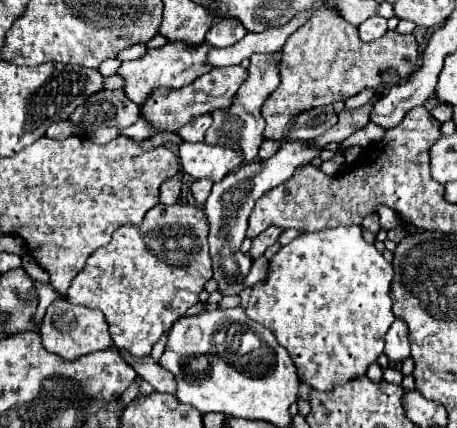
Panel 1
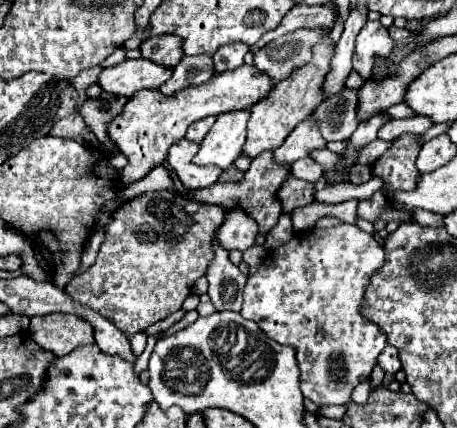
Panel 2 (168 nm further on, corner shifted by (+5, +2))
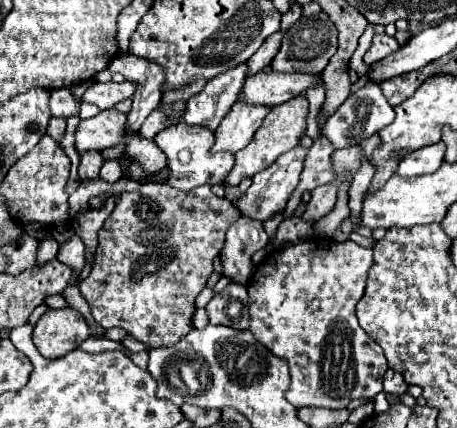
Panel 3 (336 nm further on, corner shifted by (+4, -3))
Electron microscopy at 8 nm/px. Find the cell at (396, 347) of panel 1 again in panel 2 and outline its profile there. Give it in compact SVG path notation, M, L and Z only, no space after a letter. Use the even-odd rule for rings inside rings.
M386 344L386 348L382 350L382 354L378 356L378 364L382 366L384 372L388 374L396 374L400 370L400 360L398 360L398 350L392 344Z

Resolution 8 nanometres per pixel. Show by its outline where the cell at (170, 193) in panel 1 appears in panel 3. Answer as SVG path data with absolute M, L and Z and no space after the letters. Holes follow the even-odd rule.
M295 147L295 149L287 151L287 153L281 155L271 167L267 167L267 169L261 171L261 173L257 173L257 175L253 177L253 183L251 183L251 187L247 189L247 193L241 195L239 199L235 199L233 203L235 203L237 207L241 207L241 213L243 213L245 217L253 217L253 219L259 219L259 221L265 221L265 219L273 217L275 213L283 211L285 205L287 205L287 199L291 197L293 189L295 189L297 183L299 183L299 175L301 175L305 157L307 157L307 149Z

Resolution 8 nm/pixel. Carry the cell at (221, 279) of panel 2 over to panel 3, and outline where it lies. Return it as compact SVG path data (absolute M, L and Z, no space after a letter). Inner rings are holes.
M231 283L207 303L205 311L211 325L225 325L245 331L249 329L249 311L245 307L247 287L237 287L235 283Z

